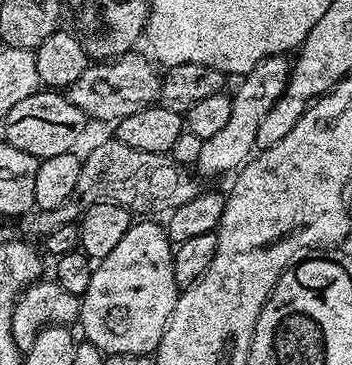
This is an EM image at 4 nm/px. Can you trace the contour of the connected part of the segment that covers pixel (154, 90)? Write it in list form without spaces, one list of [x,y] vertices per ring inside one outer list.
[[[140,51],[126,52],[112,60],[93,62],[67,90],[69,101],[90,121],[102,120],[112,125],[139,110],[158,103],[161,95],[161,77],[158,65],[148,55],[140,56]]]

